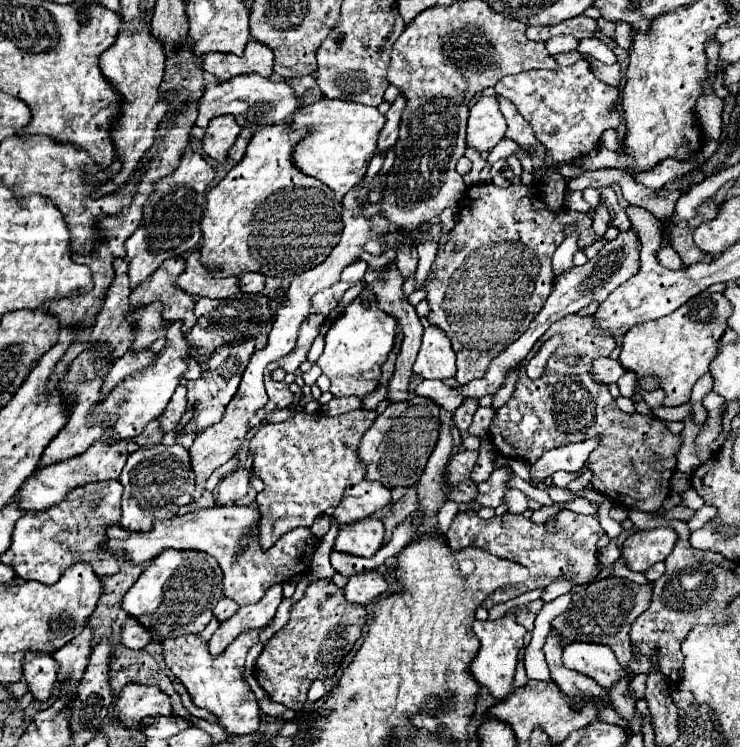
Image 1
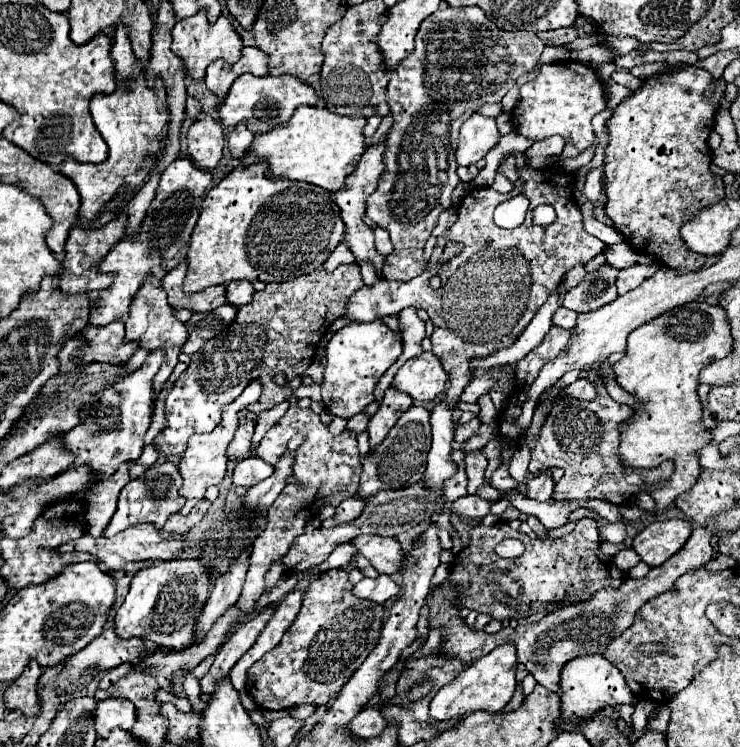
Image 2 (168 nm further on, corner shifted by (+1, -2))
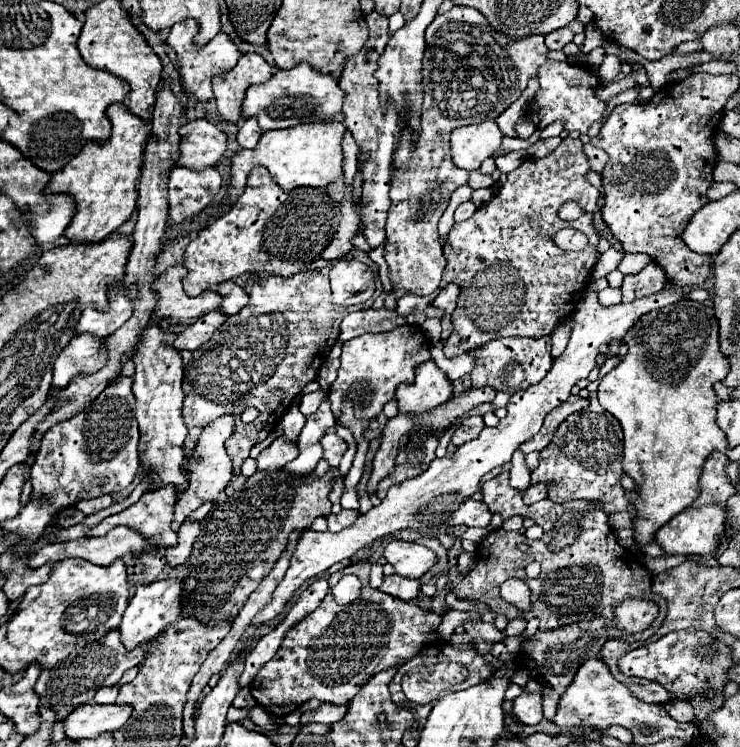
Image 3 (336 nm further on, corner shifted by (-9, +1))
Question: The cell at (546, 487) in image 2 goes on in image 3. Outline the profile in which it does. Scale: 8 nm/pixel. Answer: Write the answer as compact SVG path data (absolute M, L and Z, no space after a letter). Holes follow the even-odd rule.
M547 483L529 485L529 489L523 493L523 501L525 501L527 505L533 505L533 503L537 503L537 501L541 501L541 499L547 499L547 491L549 491Z

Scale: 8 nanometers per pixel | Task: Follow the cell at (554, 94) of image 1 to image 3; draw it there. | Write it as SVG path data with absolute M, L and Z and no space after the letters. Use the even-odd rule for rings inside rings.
M547 59L539 67L539 91L529 105L527 117L537 125L537 129L543 129L551 125L553 121L563 121L567 131L579 131L587 133L589 127L601 119L603 111L607 109L607 103L599 99L597 91L601 87L601 81L595 73L591 73L583 65L573 65L567 61L551 61Z

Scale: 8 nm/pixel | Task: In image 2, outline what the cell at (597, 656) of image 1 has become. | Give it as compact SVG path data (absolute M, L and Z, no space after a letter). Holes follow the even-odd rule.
M601 654L593 656L579 656L577 660L571 660L561 670L561 720L563 722L577 722L577 720L589 720L597 712L605 708L617 708L621 704L631 704L633 694L627 686L625 678L609 660L605 660Z

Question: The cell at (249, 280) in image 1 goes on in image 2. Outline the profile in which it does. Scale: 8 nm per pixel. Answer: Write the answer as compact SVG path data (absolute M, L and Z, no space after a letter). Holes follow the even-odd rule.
M233 280L225 286L225 292L227 292L227 304L233 304L239 308L243 304L249 304L255 290L253 290L251 282L247 282L247 280Z

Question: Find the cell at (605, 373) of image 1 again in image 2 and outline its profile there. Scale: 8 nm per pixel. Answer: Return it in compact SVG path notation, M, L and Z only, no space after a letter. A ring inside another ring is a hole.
M579 378L579 380L573 382L571 386L567 386L565 396L575 398L575 400L587 400L587 402L591 402L591 400L595 398L595 386L593 386L589 380Z

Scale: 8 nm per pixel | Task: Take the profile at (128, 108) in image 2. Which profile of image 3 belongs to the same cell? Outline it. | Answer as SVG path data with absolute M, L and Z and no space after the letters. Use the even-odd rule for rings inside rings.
M111 103L107 117L113 125L105 145L87 143L59 173L51 175L47 193L69 193L75 197L77 213L65 229L65 237L75 243L99 243L117 227L121 227L137 205L139 169L143 165L143 145L149 141L151 123L129 113L123 103Z

